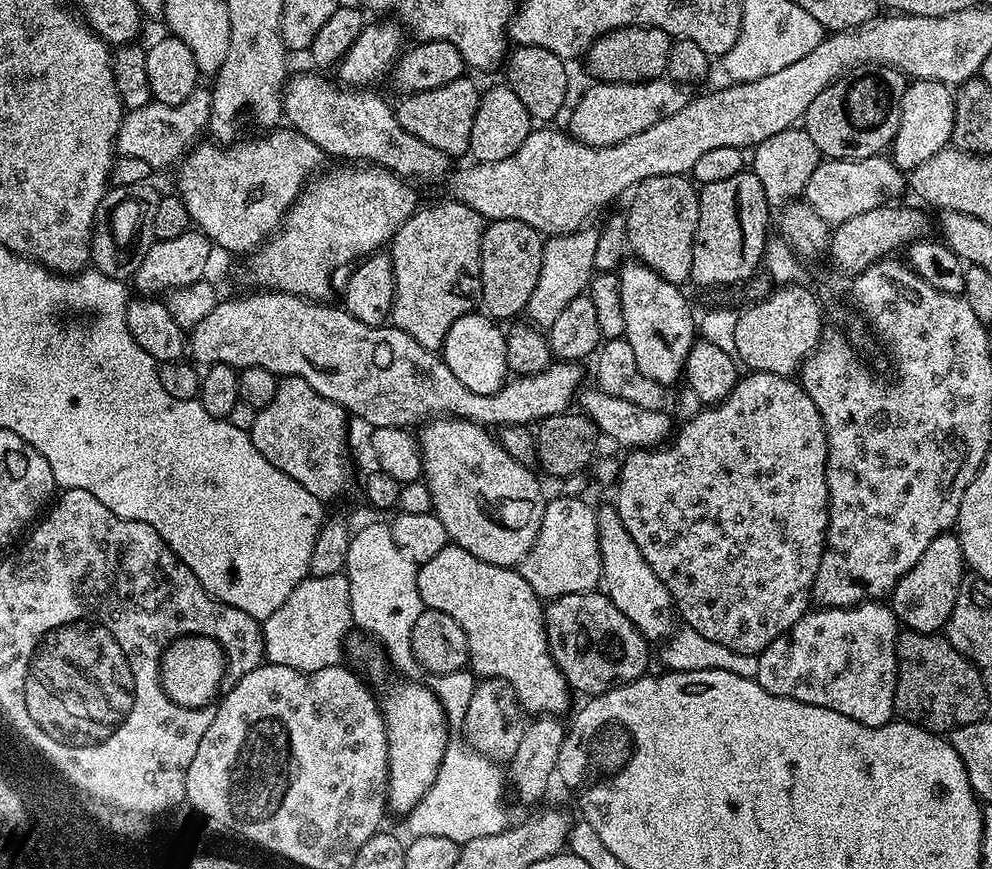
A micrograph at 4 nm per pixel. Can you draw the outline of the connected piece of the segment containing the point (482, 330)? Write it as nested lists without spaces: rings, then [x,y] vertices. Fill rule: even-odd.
[[[473,310],[450,326],[444,339],[442,358],[446,366],[454,370],[454,378],[458,378],[466,390],[474,390],[474,394],[494,394],[510,376],[506,362],[507,349],[505,329],[491,316]]]

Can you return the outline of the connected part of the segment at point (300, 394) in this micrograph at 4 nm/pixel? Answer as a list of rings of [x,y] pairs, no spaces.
[[[297,376],[279,381],[270,404],[257,411],[250,435],[258,454],[274,462],[282,474],[290,474],[298,486],[306,486],[322,502],[336,500],[352,484],[352,464],[348,461],[348,420],[341,404],[322,398],[310,382]]]

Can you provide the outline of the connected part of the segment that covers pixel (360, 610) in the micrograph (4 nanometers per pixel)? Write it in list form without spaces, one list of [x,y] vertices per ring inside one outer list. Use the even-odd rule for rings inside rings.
[[[391,523],[364,524],[352,532],[343,575],[348,577],[350,586],[353,625],[357,629],[361,628],[364,631],[361,633],[367,634],[379,645],[386,660],[400,674],[408,674],[411,668],[417,667],[410,646],[410,634],[414,634],[414,622],[418,622],[418,614],[422,614],[425,609],[418,594],[417,567],[414,561],[406,558],[406,554],[402,554],[402,550],[398,550]]]

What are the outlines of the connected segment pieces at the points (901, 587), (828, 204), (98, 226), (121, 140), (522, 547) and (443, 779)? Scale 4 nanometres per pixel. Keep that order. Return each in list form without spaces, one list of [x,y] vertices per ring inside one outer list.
[[[951,531],[944,532],[918,558],[907,574],[896,584],[890,597],[890,607],[897,621],[910,632],[939,633],[947,625],[954,598],[966,579],[966,565],[960,540]]]
[[[881,154],[861,160],[821,159],[806,182],[802,199],[818,218],[835,226],[846,222],[846,218],[854,218],[854,214],[866,214],[866,210],[885,207],[891,196],[900,196],[903,192],[906,192],[906,173],[887,155]]]
[[[152,182],[121,188],[109,187],[98,206],[96,221],[92,227],[90,264],[95,271],[125,282],[135,277],[138,266],[154,239],[154,214],[158,210],[160,197],[161,193],[156,192]]]
[[[197,86],[181,104],[150,102],[141,108],[133,108],[120,123],[116,135],[116,151],[121,156],[143,158],[153,170],[179,165],[190,149],[205,135],[208,126],[210,92],[207,87]]]
[[[456,416],[433,418],[423,425],[422,431],[424,433],[419,433],[418,436],[420,457],[424,467],[422,479],[428,485],[432,495],[432,512],[440,519],[442,526],[446,526],[446,534],[449,541],[459,546],[462,550],[474,554],[474,558],[482,558],[482,562],[490,562],[494,566],[502,566],[503,568],[516,568],[530,550],[530,546],[534,546],[534,538],[538,538],[538,530],[542,526],[542,514],[544,513],[546,495],[544,496],[539,482],[536,481],[537,473],[529,465],[510,458],[510,454],[506,454],[506,450],[500,445],[499,439],[493,433],[491,436],[488,433],[491,431],[485,425],[475,424],[473,420],[459,420]]]
[[[449,743],[442,764],[438,766],[438,774],[434,778],[434,784],[430,790],[414,806],[412,812],[407,813],[409,833],[423,834],[426,832],[438,832],[441,834],[457,834],[456,832],[466,832],[464,834],[496,835],[509,827],[508,812],[504,809],[504,788],[506,792],[506,772],[496,761],[488,759],[480,752],[475,752],[468,747],[467,743]]]

